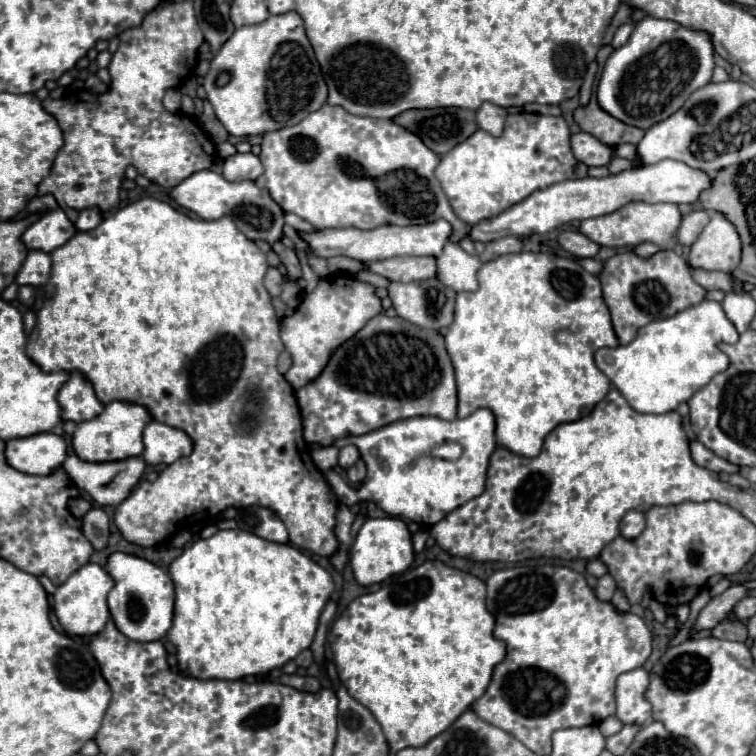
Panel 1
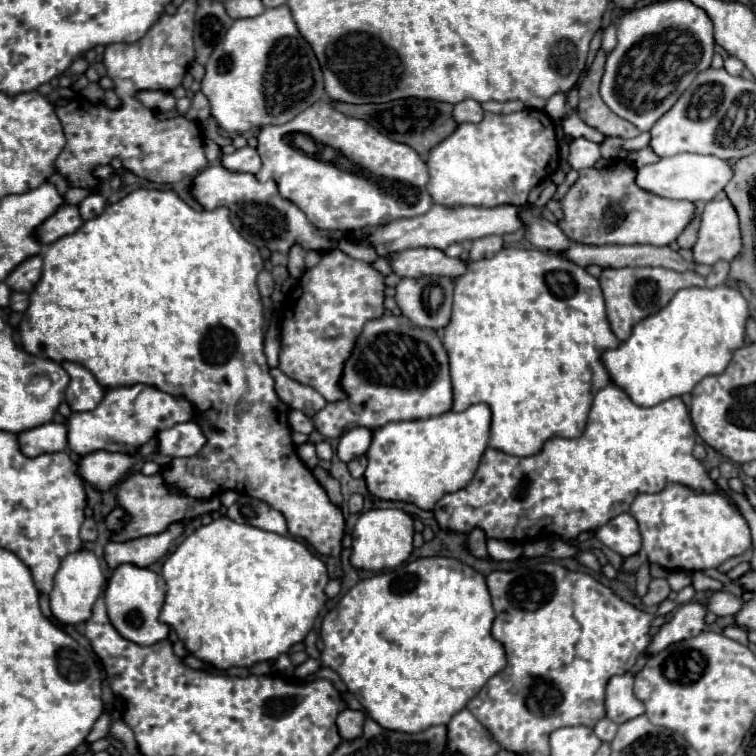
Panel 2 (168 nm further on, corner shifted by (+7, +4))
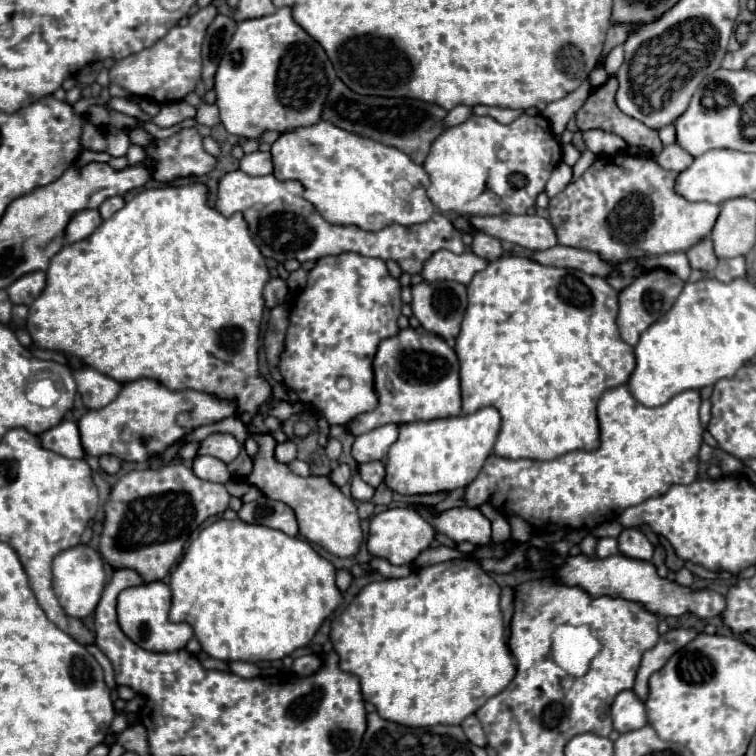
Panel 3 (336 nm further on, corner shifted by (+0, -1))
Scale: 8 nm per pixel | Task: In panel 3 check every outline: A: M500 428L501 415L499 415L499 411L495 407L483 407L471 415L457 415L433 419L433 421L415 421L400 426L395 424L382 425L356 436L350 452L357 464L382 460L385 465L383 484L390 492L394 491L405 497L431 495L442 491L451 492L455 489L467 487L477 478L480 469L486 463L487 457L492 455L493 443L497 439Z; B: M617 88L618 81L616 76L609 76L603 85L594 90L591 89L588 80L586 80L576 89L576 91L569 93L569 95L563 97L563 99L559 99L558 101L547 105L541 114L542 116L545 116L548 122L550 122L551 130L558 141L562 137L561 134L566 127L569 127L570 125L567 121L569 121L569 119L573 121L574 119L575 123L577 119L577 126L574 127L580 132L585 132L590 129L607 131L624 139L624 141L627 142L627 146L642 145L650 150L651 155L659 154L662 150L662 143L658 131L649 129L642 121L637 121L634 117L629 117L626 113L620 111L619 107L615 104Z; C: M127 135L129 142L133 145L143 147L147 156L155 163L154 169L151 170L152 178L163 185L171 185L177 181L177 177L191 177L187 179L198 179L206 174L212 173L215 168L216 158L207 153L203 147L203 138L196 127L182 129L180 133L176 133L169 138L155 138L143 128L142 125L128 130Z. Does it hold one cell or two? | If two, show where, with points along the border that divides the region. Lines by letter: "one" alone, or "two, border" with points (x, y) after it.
A: two, border (398, 426), (397, 436), (387, 449), (383, 460)
B: two, border (592, 90), (575, 112), (574, 118)
C: one

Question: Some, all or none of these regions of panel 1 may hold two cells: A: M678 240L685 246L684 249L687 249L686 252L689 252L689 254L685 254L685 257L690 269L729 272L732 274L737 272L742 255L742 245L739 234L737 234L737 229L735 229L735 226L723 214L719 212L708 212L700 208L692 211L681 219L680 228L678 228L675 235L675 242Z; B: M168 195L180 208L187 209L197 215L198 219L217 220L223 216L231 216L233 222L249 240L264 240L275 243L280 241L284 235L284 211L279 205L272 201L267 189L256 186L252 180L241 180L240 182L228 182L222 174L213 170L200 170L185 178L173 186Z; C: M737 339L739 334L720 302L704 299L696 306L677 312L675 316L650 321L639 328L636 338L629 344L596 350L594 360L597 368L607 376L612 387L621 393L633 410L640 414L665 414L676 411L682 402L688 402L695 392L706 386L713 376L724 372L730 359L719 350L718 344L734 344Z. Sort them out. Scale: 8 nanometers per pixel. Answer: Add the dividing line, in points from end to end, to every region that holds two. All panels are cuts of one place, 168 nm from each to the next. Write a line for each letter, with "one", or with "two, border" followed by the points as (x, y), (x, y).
A: two, border (710, 212), (709, 220), (697, 237), (686, 248)
B: one
C: one

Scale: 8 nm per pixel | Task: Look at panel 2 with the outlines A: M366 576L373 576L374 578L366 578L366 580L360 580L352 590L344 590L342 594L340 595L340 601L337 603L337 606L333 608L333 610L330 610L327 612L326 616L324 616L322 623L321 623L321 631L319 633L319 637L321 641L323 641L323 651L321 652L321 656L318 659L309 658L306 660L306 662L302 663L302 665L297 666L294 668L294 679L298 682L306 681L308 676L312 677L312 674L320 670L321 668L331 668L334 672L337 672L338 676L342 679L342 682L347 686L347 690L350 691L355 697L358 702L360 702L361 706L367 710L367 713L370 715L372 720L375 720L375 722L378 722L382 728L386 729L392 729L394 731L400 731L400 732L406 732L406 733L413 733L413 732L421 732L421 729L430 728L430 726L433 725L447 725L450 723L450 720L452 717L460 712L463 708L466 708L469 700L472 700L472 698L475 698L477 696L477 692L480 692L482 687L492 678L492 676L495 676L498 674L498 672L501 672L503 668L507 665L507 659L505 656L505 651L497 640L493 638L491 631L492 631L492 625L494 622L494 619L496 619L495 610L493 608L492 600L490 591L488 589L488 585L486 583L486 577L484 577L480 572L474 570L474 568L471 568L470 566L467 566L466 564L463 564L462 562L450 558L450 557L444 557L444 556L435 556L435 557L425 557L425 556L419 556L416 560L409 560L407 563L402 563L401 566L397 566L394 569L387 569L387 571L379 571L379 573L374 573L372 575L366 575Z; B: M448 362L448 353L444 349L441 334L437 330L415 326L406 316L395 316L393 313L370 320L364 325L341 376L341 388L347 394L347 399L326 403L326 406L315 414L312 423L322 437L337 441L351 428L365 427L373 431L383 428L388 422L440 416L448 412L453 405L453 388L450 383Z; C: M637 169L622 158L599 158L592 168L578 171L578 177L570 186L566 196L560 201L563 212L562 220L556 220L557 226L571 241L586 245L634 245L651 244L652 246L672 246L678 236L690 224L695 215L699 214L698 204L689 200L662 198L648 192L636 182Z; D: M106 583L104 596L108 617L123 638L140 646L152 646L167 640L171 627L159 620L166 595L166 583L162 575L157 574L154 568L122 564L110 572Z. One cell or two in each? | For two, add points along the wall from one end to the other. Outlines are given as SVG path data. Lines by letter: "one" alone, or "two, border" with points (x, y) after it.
A: one
B: one
C: one
D: one

